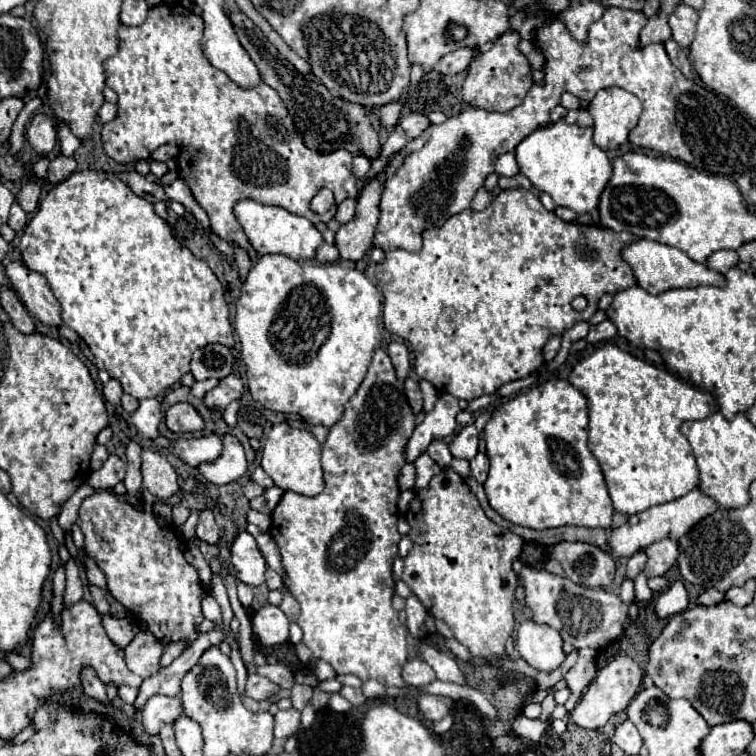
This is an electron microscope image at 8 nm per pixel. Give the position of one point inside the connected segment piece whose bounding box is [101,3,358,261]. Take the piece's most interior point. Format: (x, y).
(234, 143)

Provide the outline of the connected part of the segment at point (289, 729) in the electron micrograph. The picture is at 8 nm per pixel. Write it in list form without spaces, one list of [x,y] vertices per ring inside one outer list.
[[[287,709],[279,711],[275,715],[275,737],[289,737],[293,735],[301,725],[301,711],[297,709]]]

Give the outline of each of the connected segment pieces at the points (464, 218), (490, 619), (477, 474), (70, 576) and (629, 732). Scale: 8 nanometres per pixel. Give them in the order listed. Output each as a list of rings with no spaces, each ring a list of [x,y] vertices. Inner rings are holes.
[[[505,189],[493,199],[493,203],[487,209],[483,209],[483,211],[467,209],[467,211],[455,215],[455,217],[449,217],[447,223],[441,229],[425,231],[423,233],[423,249],[419,253],[409,253],[409,251],[403,251],[403,249],[387,251],[385,261],[379,263],[377,271],[375,271],[377,283],[381,285],[381,291],[383,291],[383,323],[385,323],[385,329],[391,331],[393,335],[403,337],[411,345],[411,349],[415,353],[415,373],[421,379],[431,381],[439,391],[451,393],[453,397],[465,399],[465,401],[471,401],[471,399],[481,397],[481,395],[491,395],[503,383],[523,379],[529,373],[537,371],[543,365],[543,353],[541,351],[543,351],[543,345],[547,343],[547,339],[551,335],[561,335],[563,331],[567,331],[569,327],[573,327],[579,321],[589,321],[591,315],[597,311],[597,303],[599,303],[601,295],[617,293],[617,291],[623,291],[623,289],[635,285],[633,271],[629,269],[629,265],[621,257],[623,245],[627,245],[629,241],[633,241],[633,235],[627,233],[627,231],[617,233],[617,231],[611,231],[611,229],[595,227],[595,225],[587,227],[587,225],[579,225],[579,223],[567,223],[567,221],[559,219],[555,213],[547,211],[531,191]],[[577,295],[583,295],[589,301],[587,309],[581,311],[581,313],[575,313],[571,309],[571,301]]]
[[[443,471],[435,475],[427,489],[415,493],[405,519],[411,525],[413,549],[405,559],[405,571],[401,579],[417,595],[423,607],[437,619],[443,619],[453,631],[455,639],[465,645],[475,661],[489,659],[493,655],[505,655],[505,641],[513,633],[513,601],[517,589],[517,575],[513,571],[513,561],[519,557],[523,539],[505,527],[495,525],[483,513],[477,497],[465,485],[465,481],[455,471]]]
[[[477,453],[477,457],[473,457],[469,463],[471,463],[471,475],[479,483],[485,483],[487,471],[489,471],[489,459],[487,459],[487,455],[485,453]]]
[[[69,559],[67,567],[67,589],[65,589],[65,605],[73,605],[75,601],[83,599],[83,585],[79,581],[79,573],[77,573],[77,565],[73,559]]]
[[[629,719],[615,727],[615,735],[611,737],[611,741],[617,743],[625,751],[625,755],[637,755],[643,745],[639,731],[635,729],[635,725]]]

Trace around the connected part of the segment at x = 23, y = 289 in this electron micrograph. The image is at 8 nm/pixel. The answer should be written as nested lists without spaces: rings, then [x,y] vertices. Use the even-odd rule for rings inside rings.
[[[11,261],[7,265],[7,277],[33,317],[37,317],[45,325],[63,325],[61,305],[51,293],[47,279],[41,273],[31,273],[21,261]]]

